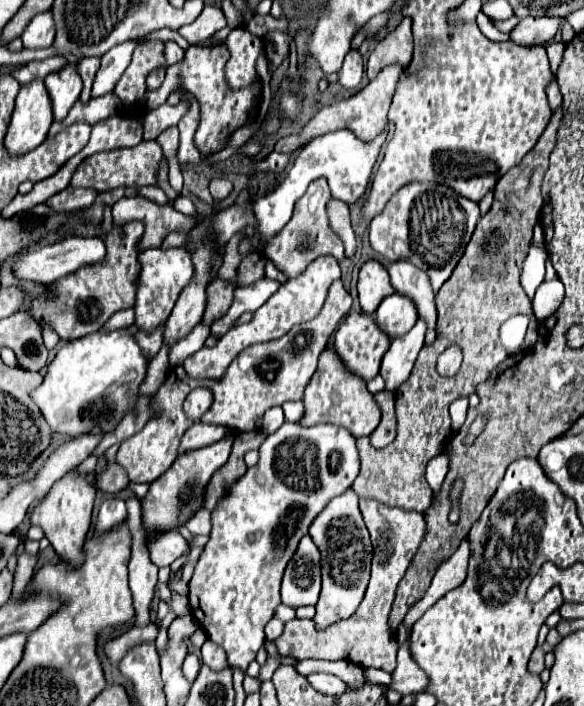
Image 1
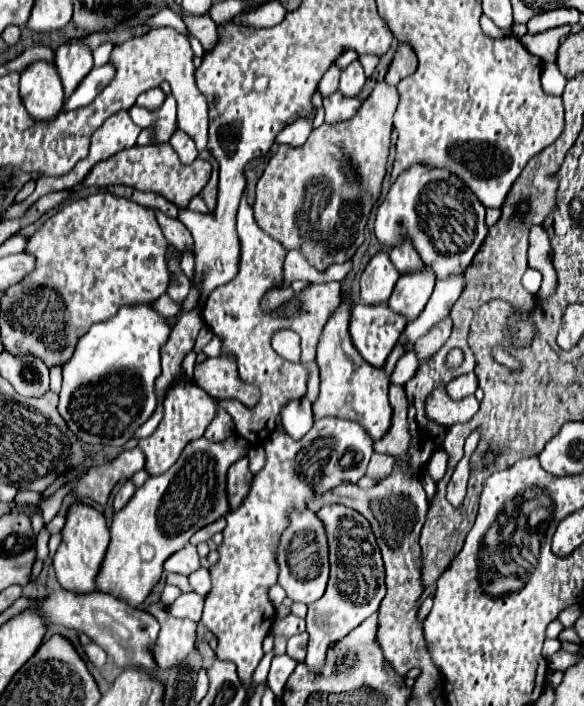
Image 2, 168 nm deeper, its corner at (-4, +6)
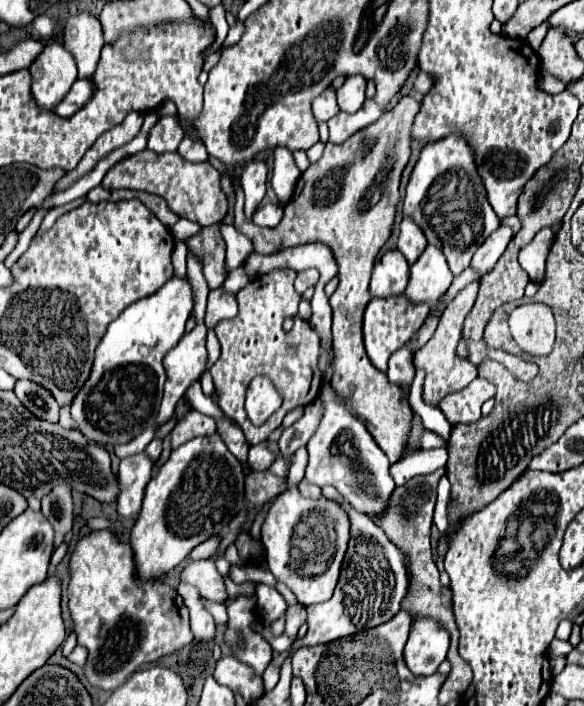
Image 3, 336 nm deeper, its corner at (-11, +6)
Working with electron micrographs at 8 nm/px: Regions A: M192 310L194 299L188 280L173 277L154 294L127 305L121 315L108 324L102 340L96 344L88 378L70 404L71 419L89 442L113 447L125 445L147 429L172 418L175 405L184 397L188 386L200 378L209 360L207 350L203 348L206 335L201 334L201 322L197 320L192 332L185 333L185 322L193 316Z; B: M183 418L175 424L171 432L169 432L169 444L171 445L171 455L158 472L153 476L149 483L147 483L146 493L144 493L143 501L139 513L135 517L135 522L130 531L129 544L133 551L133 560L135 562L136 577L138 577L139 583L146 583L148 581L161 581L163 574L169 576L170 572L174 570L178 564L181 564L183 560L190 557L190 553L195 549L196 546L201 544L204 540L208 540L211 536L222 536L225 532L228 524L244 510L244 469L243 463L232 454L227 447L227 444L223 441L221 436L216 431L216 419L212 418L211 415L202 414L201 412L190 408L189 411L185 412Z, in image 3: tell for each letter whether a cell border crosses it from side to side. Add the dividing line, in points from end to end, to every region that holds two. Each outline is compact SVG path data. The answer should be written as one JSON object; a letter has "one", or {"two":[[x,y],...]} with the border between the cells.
{"A":{"two":[[185,333],[162,359],[166,378],[156,415],[156,424]]},"B":{"two":[[215,432],[210,435],[192,437],[172,450]]}}

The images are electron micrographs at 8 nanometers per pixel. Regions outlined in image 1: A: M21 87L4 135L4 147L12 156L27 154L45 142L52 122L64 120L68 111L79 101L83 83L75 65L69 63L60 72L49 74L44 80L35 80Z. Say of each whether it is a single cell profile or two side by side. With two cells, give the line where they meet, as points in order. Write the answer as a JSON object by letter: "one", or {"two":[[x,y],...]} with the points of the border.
{"A":{"two":[[43,80],[51,104],[53,120]]}}

